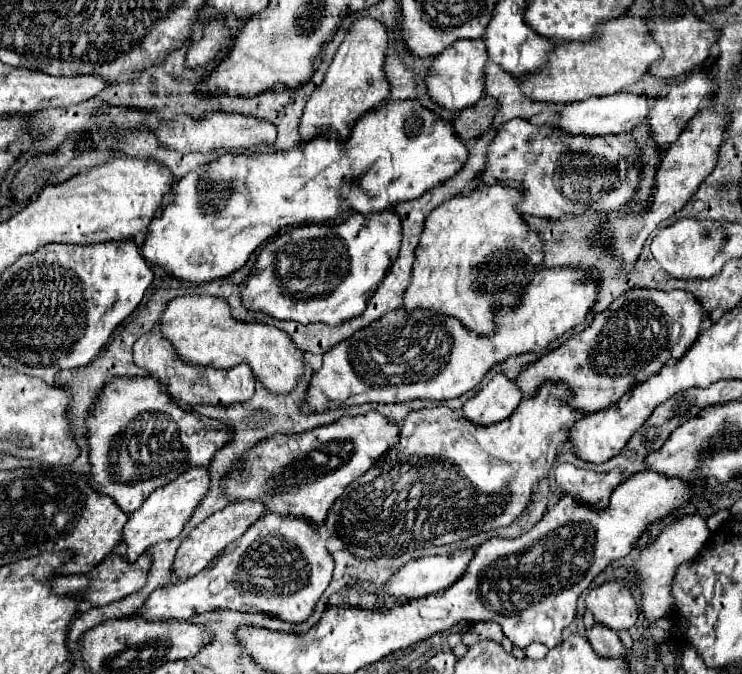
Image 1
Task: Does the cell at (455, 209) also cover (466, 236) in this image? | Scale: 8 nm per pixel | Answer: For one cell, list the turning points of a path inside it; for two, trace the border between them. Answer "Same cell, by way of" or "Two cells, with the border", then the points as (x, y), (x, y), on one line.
Same cell, by way of (461, 223)

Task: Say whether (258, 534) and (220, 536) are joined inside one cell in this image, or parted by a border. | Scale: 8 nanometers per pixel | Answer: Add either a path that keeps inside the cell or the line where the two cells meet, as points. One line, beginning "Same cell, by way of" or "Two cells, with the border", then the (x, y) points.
Two cells, with the border (186, 579), (202, 572), (218, 554), (221, 554), (234, 540), (238, 540), (240, 536), (243, 536), (250, 526), (261, 520), (267, 513)

